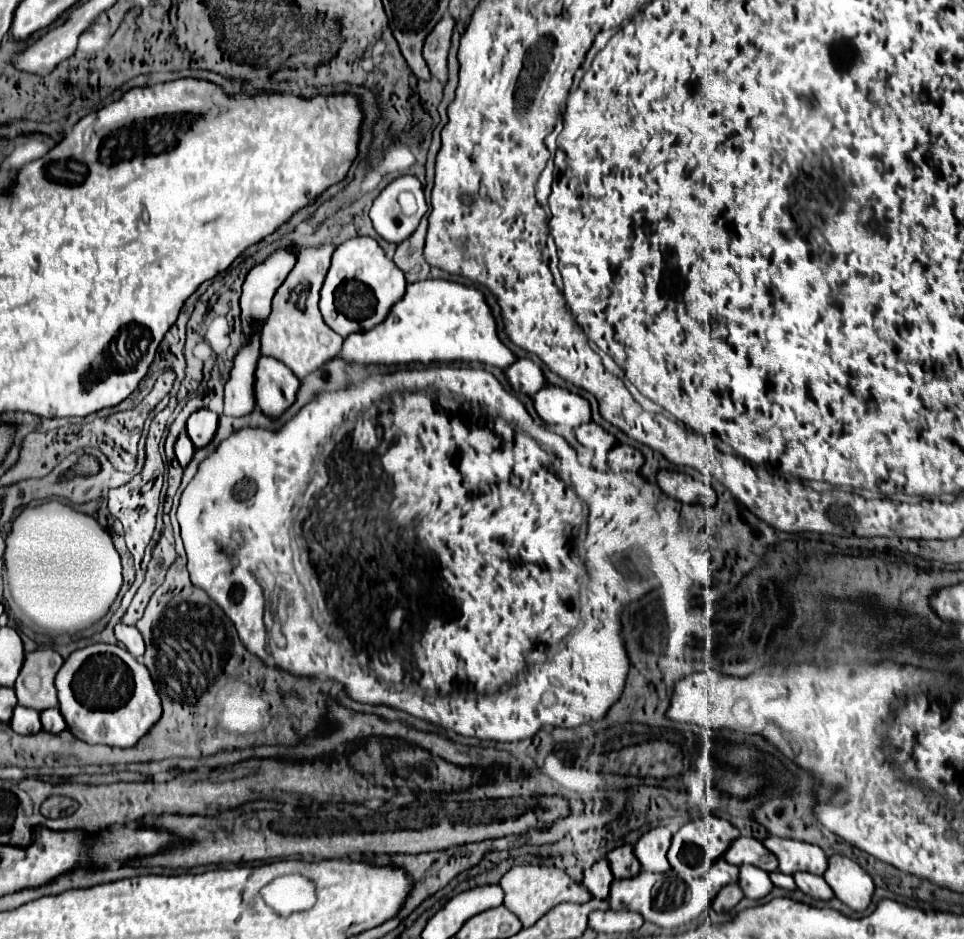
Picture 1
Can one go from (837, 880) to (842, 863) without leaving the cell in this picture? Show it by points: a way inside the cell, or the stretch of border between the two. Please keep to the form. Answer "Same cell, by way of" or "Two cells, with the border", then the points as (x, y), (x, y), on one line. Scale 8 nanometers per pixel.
Same cell, by way of (834, 872)

